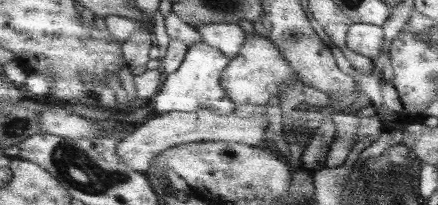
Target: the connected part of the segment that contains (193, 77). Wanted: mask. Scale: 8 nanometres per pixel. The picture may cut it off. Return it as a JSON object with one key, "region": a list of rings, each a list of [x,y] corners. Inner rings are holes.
{"region":[[[204,42],[194,44],[178,72],[166,78],[160,94],[152,100],[152,108],[156,114],[166,114],[166,112],[206,112],[212,110],[222,116],[234,114],[238,108],[234,100],[228,96],[226,88],[222,88],[222,74],[226,68],[230,68],[230,58],[216,50],[214,46],[208,46]]]}

